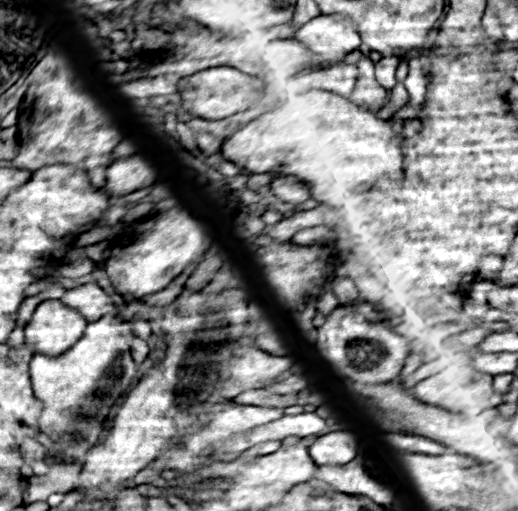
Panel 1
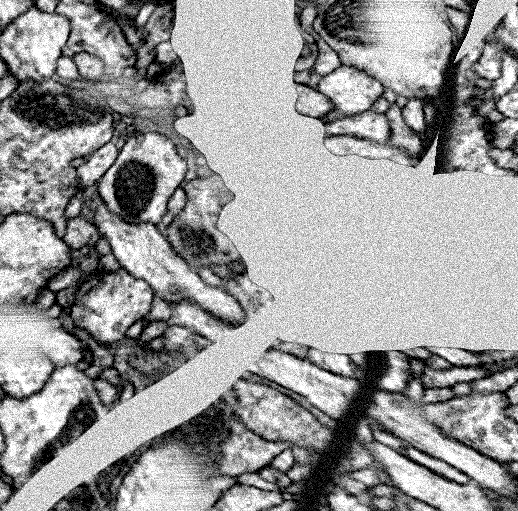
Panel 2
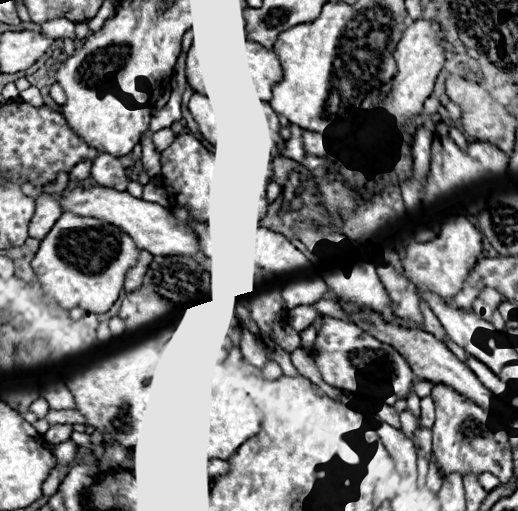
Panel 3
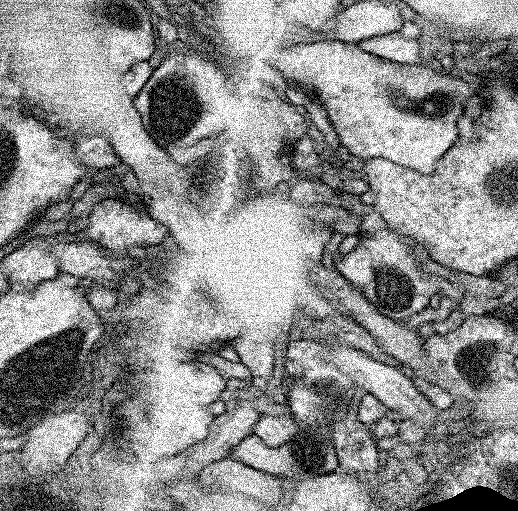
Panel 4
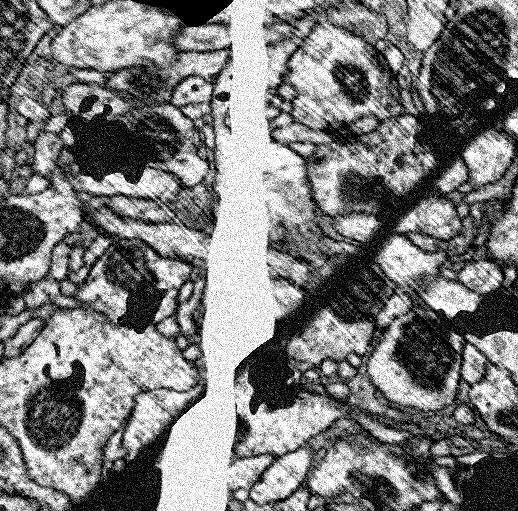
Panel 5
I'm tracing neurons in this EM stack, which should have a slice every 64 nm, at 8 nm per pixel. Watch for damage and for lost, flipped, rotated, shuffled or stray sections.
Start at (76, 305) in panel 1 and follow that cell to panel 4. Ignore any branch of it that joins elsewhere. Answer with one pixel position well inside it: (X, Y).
(84, 259)

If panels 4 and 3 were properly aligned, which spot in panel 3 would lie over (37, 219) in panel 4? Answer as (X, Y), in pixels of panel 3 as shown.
(162, 91)

